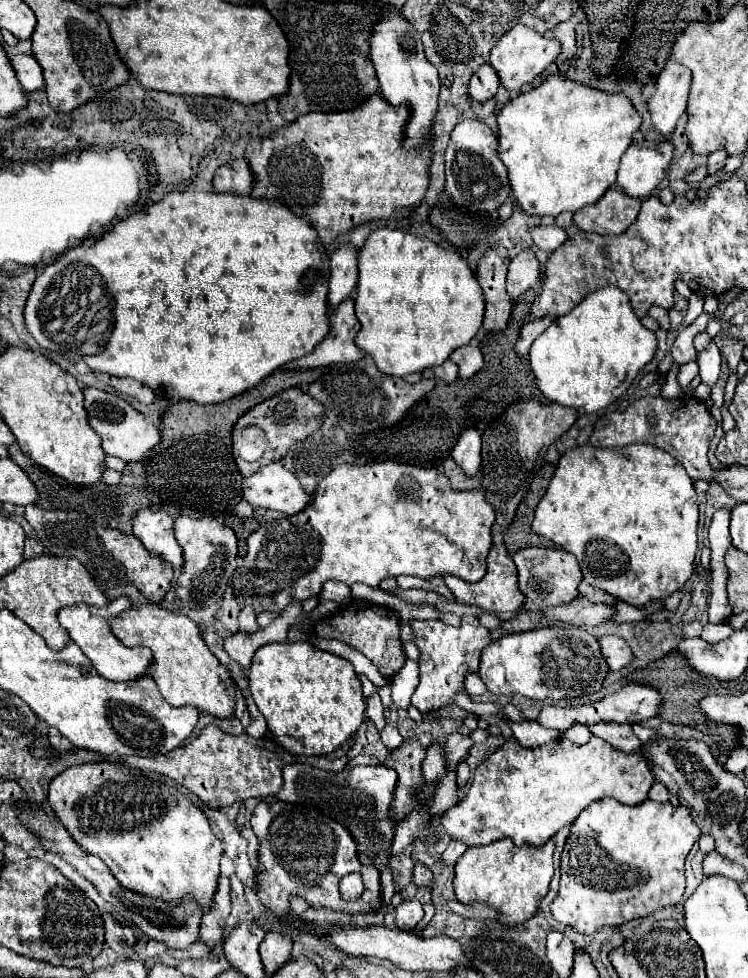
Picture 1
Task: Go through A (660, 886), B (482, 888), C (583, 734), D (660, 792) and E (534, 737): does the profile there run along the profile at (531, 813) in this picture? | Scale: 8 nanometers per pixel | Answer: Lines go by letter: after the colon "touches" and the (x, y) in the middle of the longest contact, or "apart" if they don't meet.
A: touches (610, 798)
B: touches (512, 842)
C: touches (575, 742)
D: touches (649, 788)
E: touches (534, 747)

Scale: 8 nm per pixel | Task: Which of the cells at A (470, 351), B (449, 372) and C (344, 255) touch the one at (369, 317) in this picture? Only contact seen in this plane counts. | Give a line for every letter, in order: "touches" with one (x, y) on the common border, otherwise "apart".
A: touches (462, 345)
B: touches (435, 367)
C: touches (357, 273)

